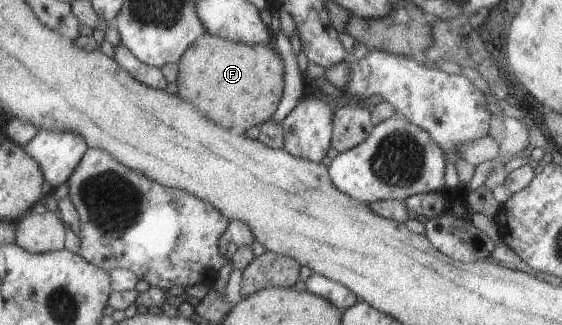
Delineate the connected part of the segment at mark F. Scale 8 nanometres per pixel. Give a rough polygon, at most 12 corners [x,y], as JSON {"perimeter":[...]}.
{"perimeter":[[205,33],[177,61],[177,95],[245,131],[271,118],[272,44]]}

